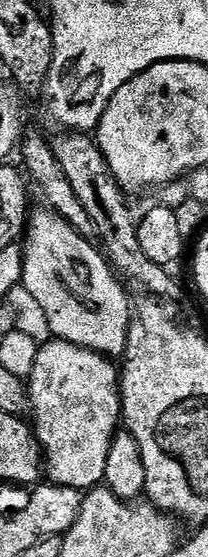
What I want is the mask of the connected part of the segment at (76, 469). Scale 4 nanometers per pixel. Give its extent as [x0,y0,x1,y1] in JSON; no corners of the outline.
[28,338,120,493]

